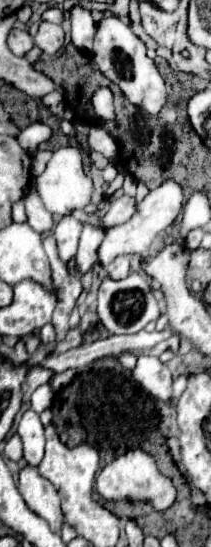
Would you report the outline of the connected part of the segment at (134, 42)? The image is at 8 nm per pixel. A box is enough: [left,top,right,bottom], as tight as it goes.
[93,17,165,115]

